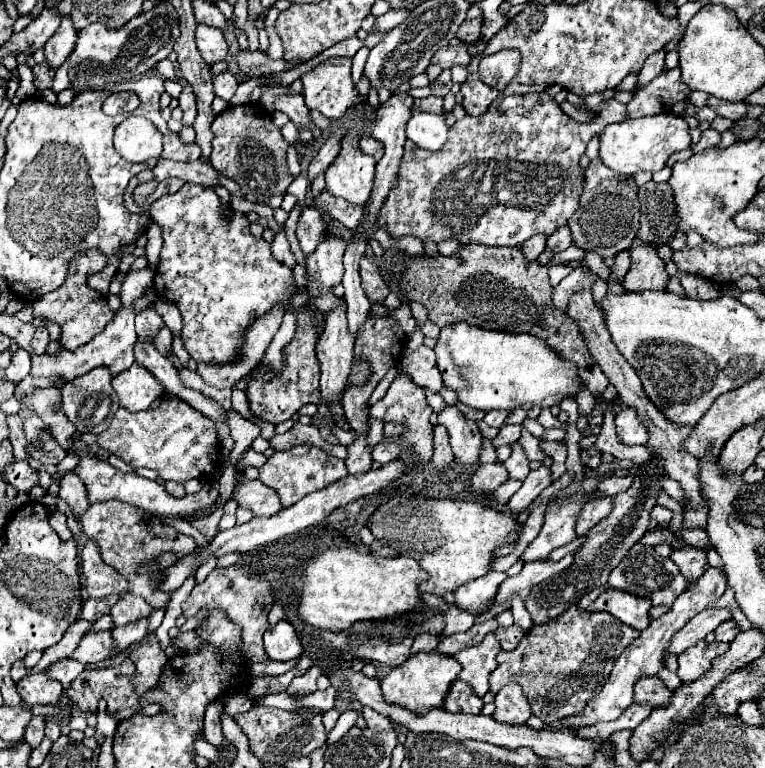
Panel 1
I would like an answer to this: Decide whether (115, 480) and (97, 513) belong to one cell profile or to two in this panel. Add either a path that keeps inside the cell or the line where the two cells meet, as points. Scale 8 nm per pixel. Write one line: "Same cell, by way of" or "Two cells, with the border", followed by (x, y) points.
Two cells, with the border (89, 505), (108, 500), (121, 500), (141, 508), (145, 513), (151, 514), (153, 517), (163, 520)

